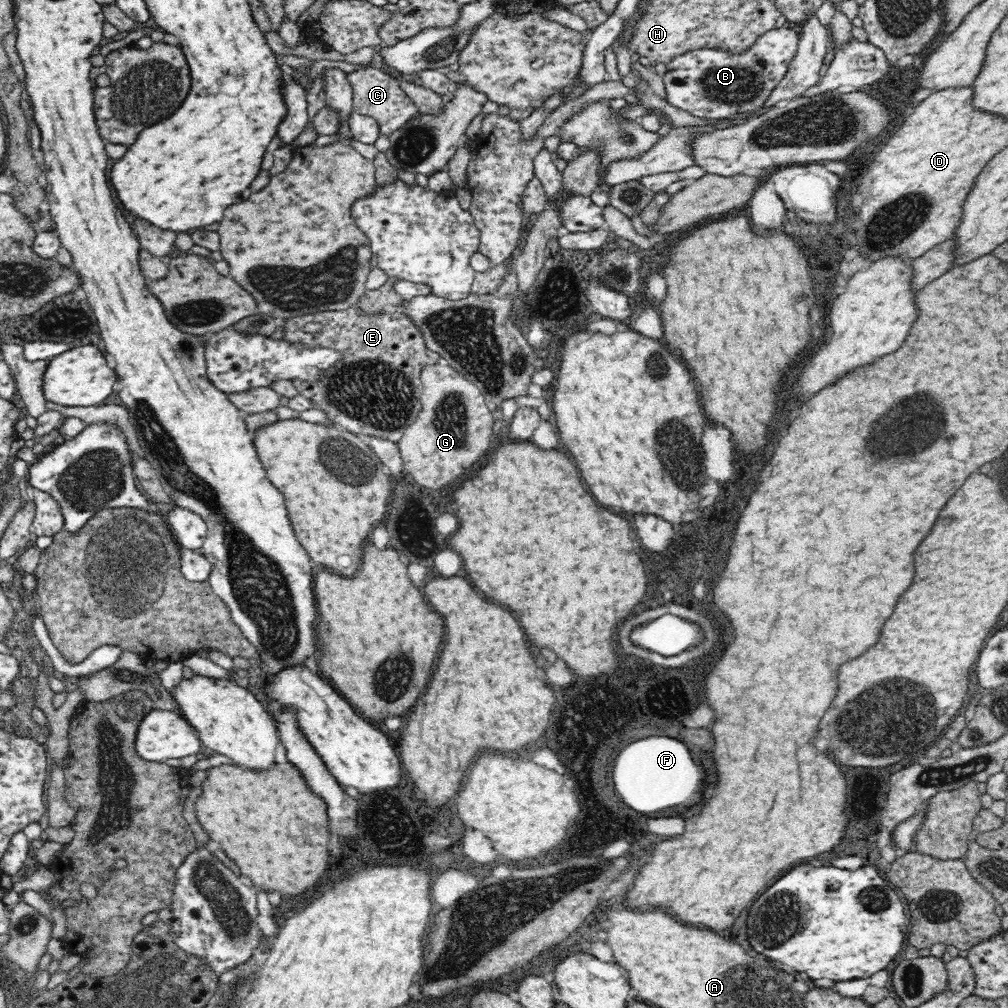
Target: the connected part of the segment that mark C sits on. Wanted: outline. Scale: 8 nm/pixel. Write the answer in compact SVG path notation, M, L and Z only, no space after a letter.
M370 67L350 72L350 74L347 74L347 80L352 87L353 113L372 116L379 122L381 134L389 136L398 128L402 128L402 125L406 122L412 122L412 118L419 114L410 97L402 91L399 82L391 75Z

